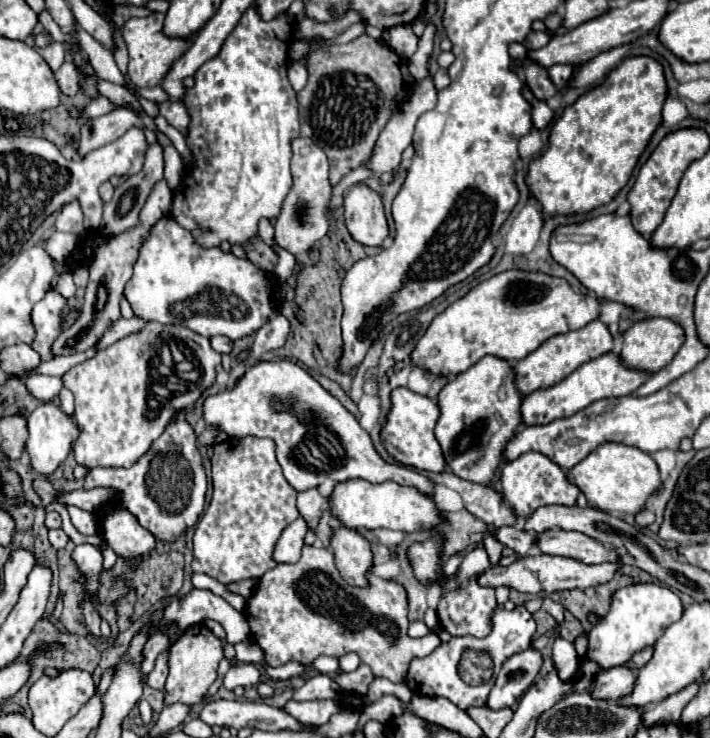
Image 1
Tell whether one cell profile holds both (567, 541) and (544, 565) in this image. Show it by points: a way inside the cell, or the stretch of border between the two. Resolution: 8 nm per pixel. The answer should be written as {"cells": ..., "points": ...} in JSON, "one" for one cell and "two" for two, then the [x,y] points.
{"cells":"two","points":[[536,551],[539,553],[549,555],[569,556],[570,558],[581,560],[586,564],[603,564],[606,562],[620,561]]}

